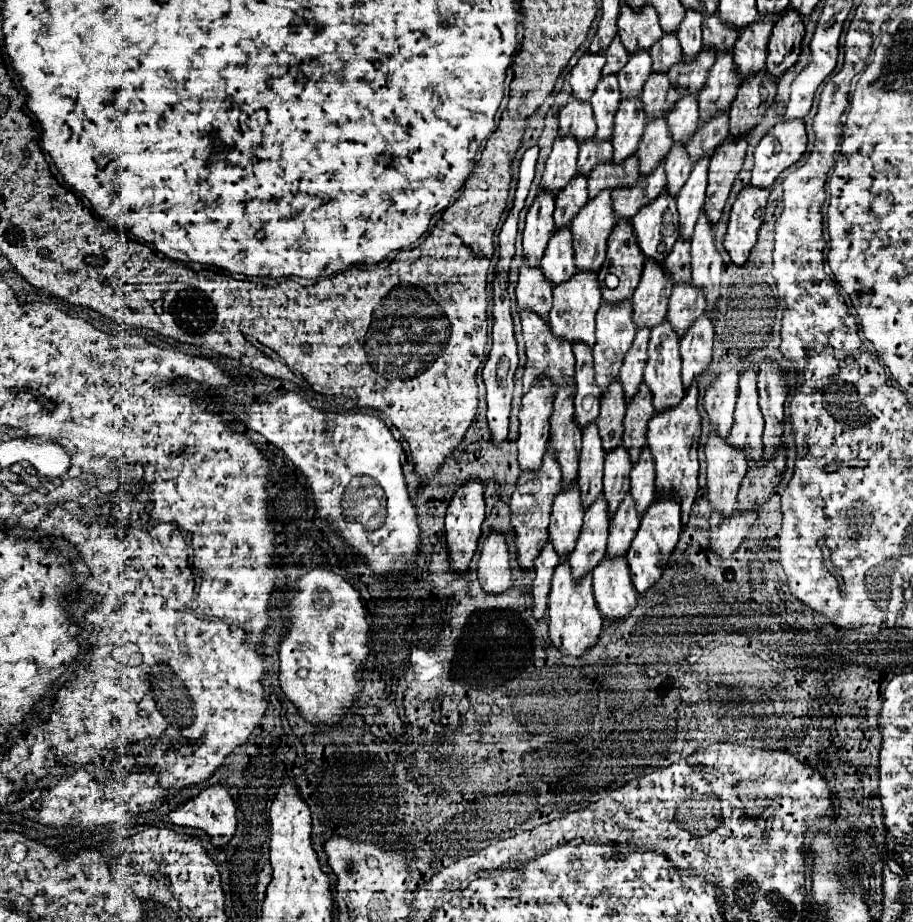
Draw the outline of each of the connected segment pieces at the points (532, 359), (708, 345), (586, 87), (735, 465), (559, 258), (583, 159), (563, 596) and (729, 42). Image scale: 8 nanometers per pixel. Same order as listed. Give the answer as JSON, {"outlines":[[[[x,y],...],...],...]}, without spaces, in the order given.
{"outlines":[[[[528,308],[520,310],[520,320],[522,320],[522,334],[524,334],[524,344],[526,344],[526,356],[528,356],[528,362],[524,366],[524,378],[522,378],[524,390],[530,390],[534,378],[538,376],[550,376],[556,382],[556,386],[560,386],[562,382],[572,382],[574,354],[572,354],[570,342],[554,336],[554,332],[550,330],[550,324]]],[[[704,312],[694,324],[684,332],[680,340],[680,354],[682,354],[682,382],[684,388],[692,384],[696,376],[700,376],[712,360],[712,340],[714,340],[714,326]]],[[[586,52],[582,54],[582,58],[578,60],[578,64],[572,68],[570,72],[570,86],[572,86],[572,94],[578,100],[588,100],[592,90],[594,90],[594,82],[598,82],[600,74],[602,74],[602,66],[606,64],[606,54],[598,52]]],[[[710,430],[706,446],[708,464],[708,498],[714,510],[728,516],[734,510],[740,482],[748,470],[746,452],[738,446],[730,446],[728,438],[722,438],[716,430]]],[[[570,226],[554,230],[554,234],[548,240],[546,252],[542,256],[542,272],[546,278],[552,278],[554,284],[570,278],[574,274],[574,246],[572,246],[572,230]]],[[[588,138],[582,140],[580,144],[580,154],[578,154],[578,170],[582,174],[590,174],[590,170],[598,164],[598,162],[608,162],[612,158],[614,150],[612,150],[612,140],[596,140],[596,138]]],[[[560,560],[560,564],[554,568],[552,574],[552,588],[550,588],[550,602],[548,602],[548,624],[550,624],[550,640],[562,654],[580,656],[586,648],[590,648],[598,634],[602,632],[602,614],[596,606],[594,594],[592,594],[592,574],[586,574],[582,578],[572,576],[572,568],[568,560]]],[[[718,12],[712,16],[706,16],[706,20],[702,22],[702,30],[704,30],[704,44],[714,46],[718,52],[732,50],[738,38],[738,30],[734,26],[724,24]]]]}

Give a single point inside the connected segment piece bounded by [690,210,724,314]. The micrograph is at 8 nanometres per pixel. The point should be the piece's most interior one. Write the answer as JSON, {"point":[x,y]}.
{"point":[706,263]}

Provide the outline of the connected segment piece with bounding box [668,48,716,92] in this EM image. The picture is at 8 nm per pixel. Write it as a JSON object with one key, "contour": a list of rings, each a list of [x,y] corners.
{"contour":[[[702,48],[692,60],[682,58],[678,64],[674,64],[668,70],[670,82],[674,82],[674,86],[680,86],[680,88],[686,86],[688,90],[698,92],[702,88],[702,82],[706,82],[706,74],[714,64],[714,58],[716,58],[714,48]]]}

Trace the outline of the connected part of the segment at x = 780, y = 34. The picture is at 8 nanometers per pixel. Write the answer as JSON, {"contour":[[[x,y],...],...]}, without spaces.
{"contour":[[[788,8],[778,16],[768,42],[766,70],[770,70],[774,78],[780,78],[796,62],[802,36],[804,36],[802,16],[796,10]]]}

